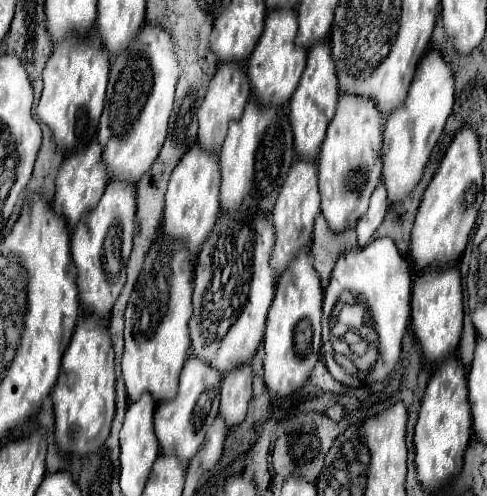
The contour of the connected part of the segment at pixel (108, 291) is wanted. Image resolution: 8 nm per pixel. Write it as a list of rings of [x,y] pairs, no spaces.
[[[110,180],[98,206],[90,210],[72,234],[72,260],[78,270],[78,292],[86,312],[108,318],[116,296],[126,282],[126,262],[132,250],[136,214],[136,186],[132,182]]]

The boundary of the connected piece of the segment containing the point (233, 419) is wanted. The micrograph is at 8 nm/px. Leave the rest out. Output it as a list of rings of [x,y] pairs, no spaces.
[[[244,362],[224,376],[220,388],[220,414],[224,416],[228,428],[244,420],[250,398],[252,398],[252,368],[250,362]]]

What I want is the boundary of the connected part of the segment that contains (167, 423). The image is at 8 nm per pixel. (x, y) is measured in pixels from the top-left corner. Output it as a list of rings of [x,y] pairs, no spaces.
[[[190,354],[188,360],[184,362],[184,368],[182,368],[182,374],[180,374],[180,384],[178,384],[178,394],[172,398],[172,400],[164,400],[156,406],[156,412],[154,412],[154,432],[160,440],[160,446],[162,446],[162,452],[176,452],[176,456],[180,456],[180,460],[186,464],[194,454],[196,450],[202,446],[204,442],[204,428],[196,428],[194,424],[194,406],[200,398],[202,392],[206,392],[208,388],[214,388],[218,386],[218,382],[222,380],[222,374],[212,370],[206,362],[202,362],[198,356]]]

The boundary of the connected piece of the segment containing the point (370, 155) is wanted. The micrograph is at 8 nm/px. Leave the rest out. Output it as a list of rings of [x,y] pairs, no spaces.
[[[340,94],[338,98],[338,110],[336,116],[332,118],[326,138],[320,146],[320,154],[318,154],[318,188],[320,188],[320,196],[322,196],[322,214],[330,226],[330,230],[334,232],[342,232],[348,226],[356,224],[356,220],[366,212],[368,208],[368,200],[376,188],[376,184],[380,184],[380,176],[382,176],[382,130],[384,130],[384,116],[380,114],[376,102],[372,98],[362,98],[362,96],[352,96],[352,94]]]

